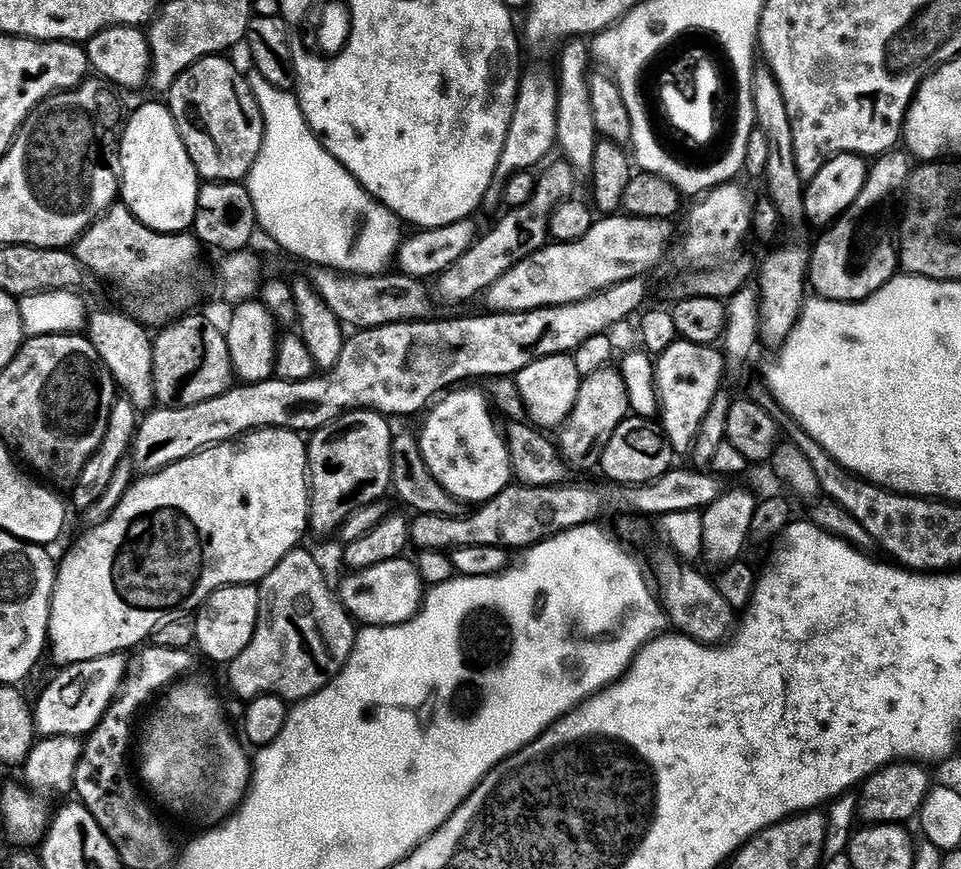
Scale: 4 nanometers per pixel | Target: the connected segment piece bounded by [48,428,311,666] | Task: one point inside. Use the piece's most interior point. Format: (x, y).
(230, 514)

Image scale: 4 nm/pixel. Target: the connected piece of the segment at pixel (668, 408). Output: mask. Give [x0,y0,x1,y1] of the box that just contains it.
[654,338,726,453]

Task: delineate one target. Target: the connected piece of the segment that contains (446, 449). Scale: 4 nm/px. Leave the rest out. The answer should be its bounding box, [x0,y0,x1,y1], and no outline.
[418,386,513,506]

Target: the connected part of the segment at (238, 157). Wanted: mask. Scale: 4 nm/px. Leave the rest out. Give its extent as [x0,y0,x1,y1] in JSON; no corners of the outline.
[178,55,264,182]

